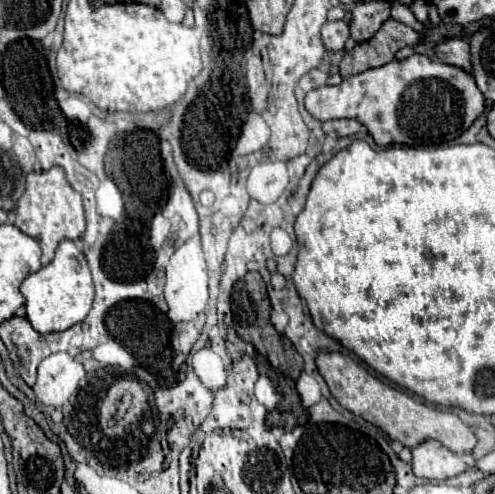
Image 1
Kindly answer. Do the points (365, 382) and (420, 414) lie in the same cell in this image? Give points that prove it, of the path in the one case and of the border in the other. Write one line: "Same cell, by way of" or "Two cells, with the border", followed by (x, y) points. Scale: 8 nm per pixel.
Same cell, by way of (392, 401)

